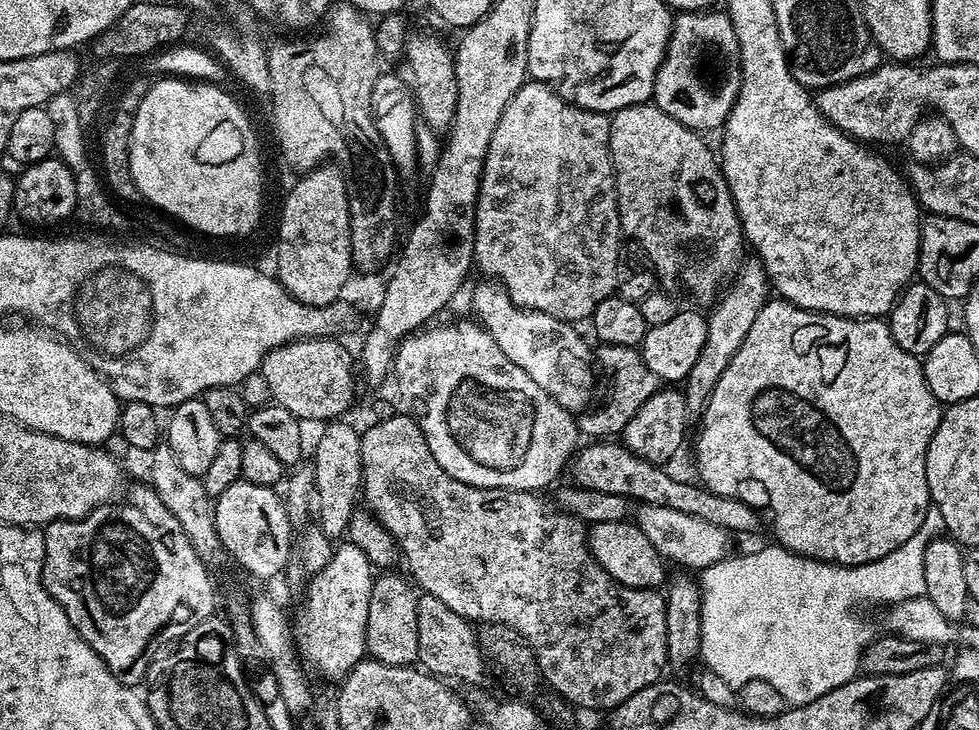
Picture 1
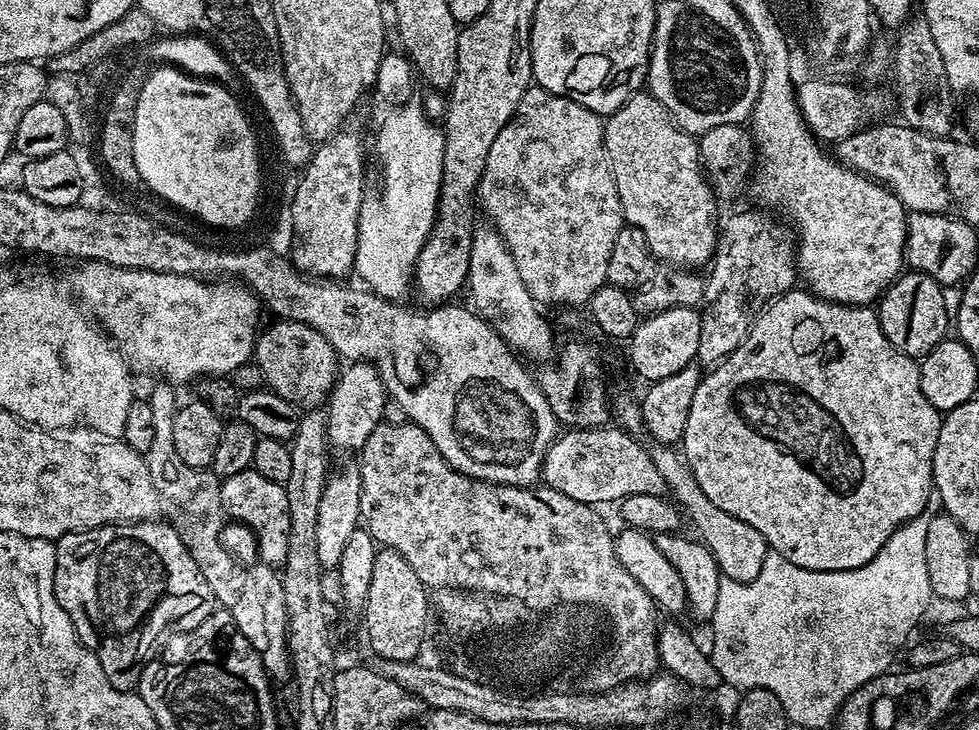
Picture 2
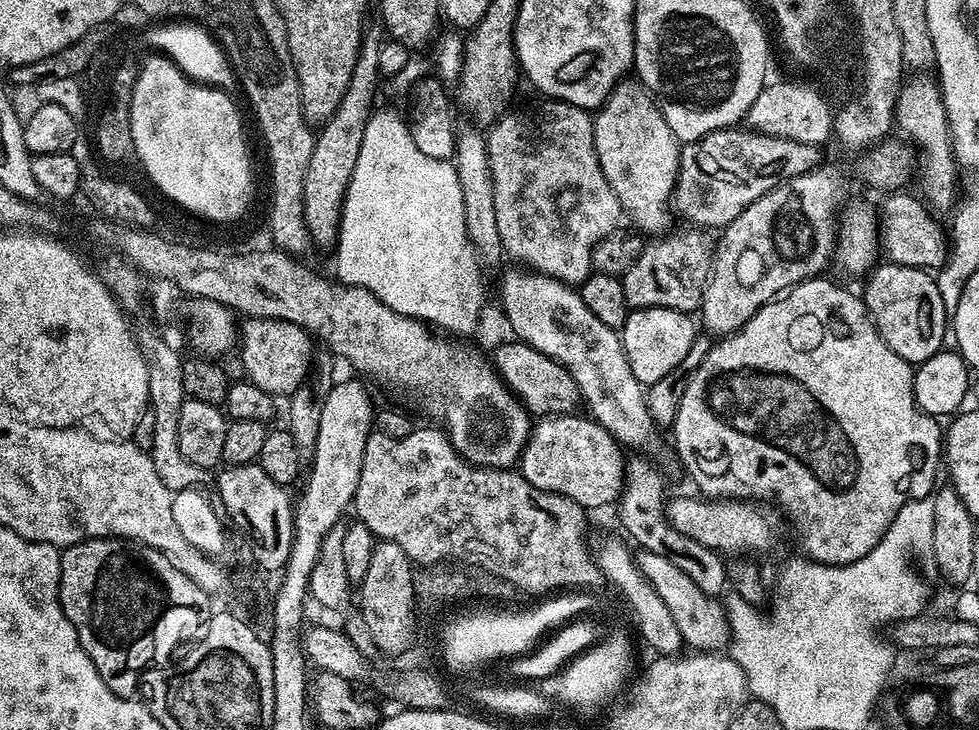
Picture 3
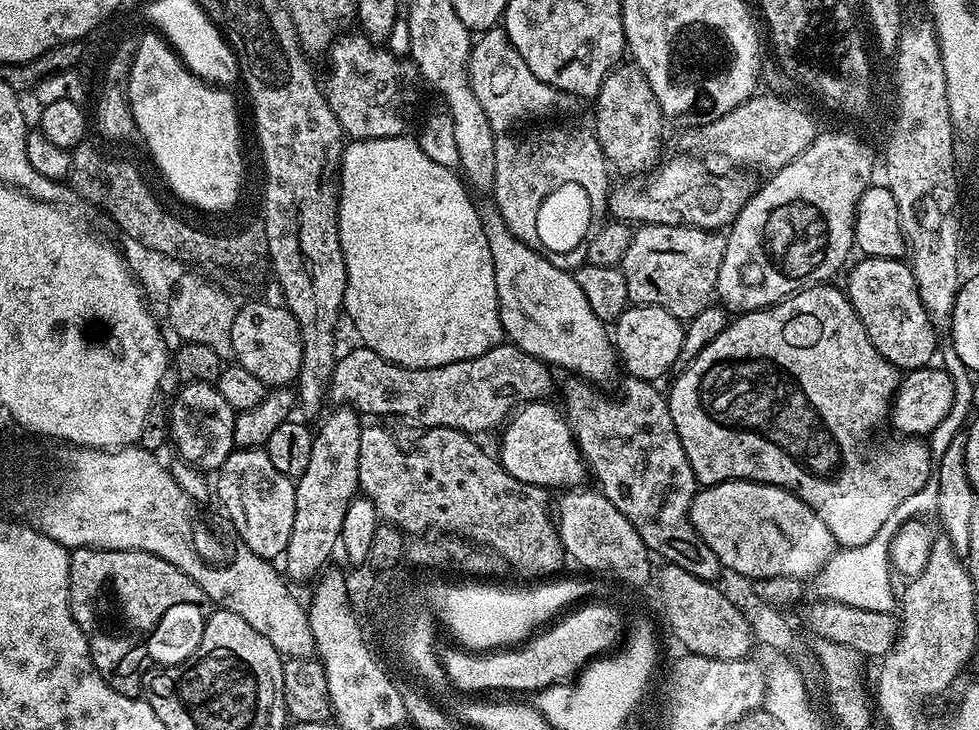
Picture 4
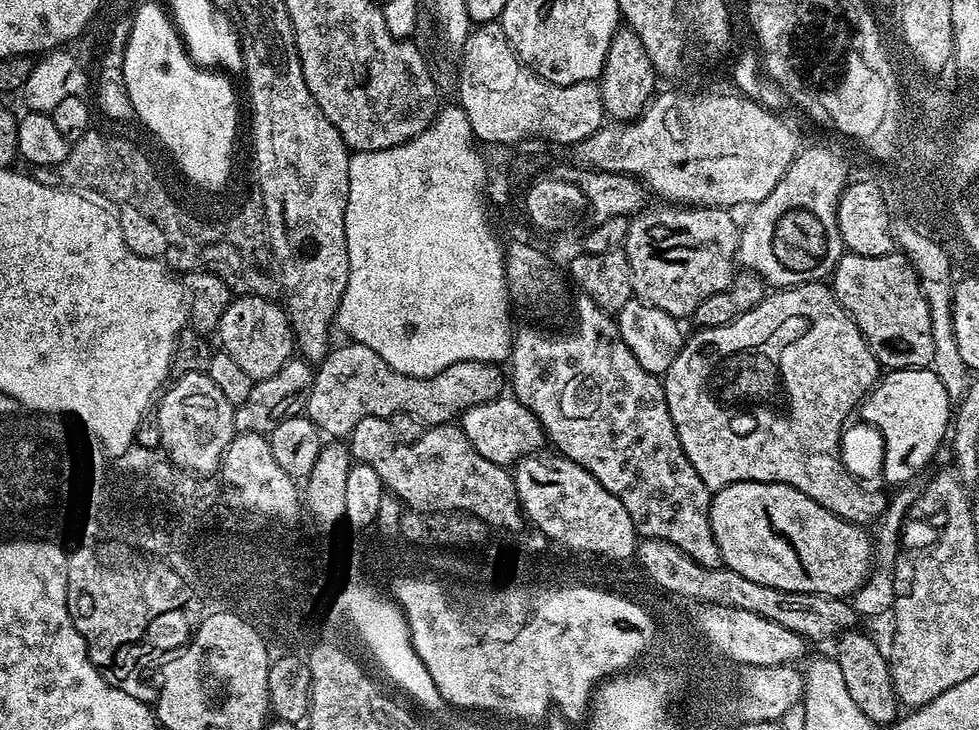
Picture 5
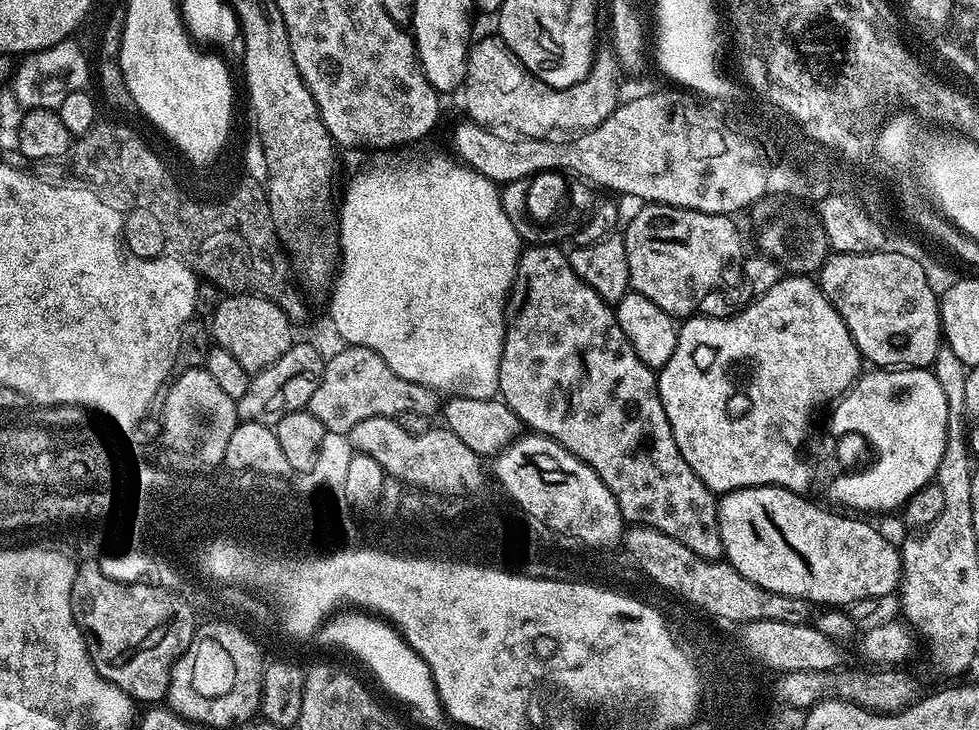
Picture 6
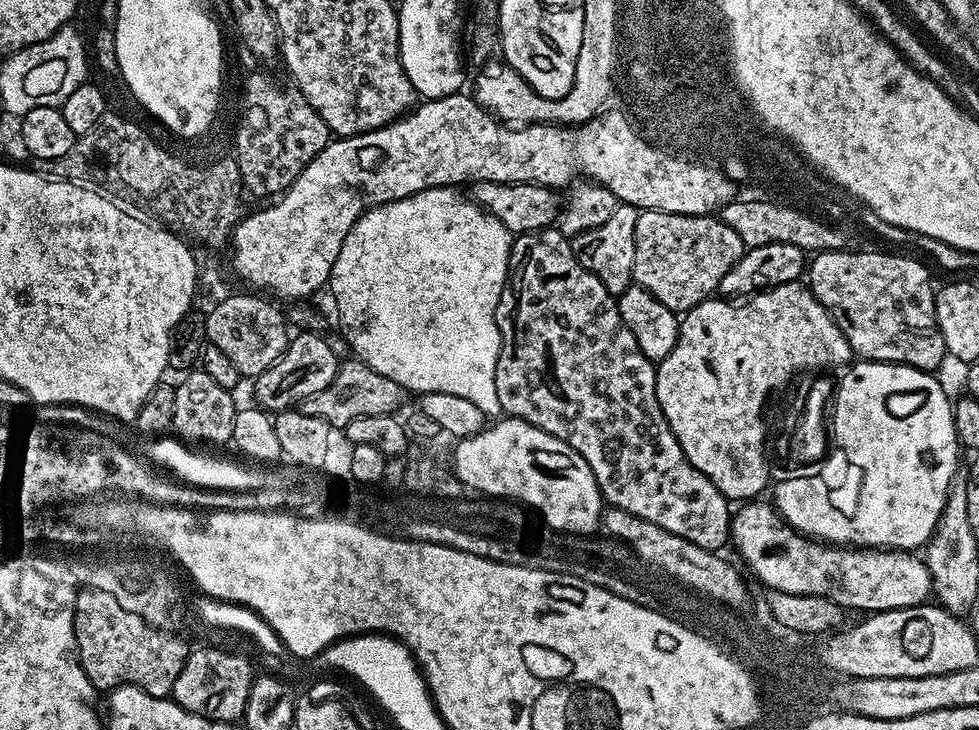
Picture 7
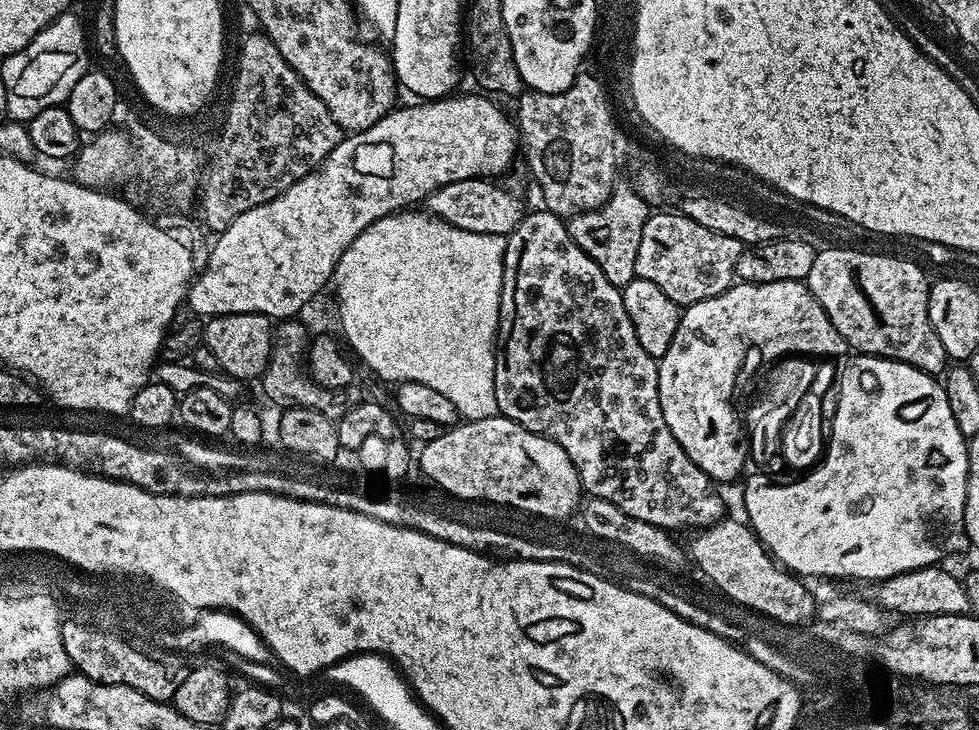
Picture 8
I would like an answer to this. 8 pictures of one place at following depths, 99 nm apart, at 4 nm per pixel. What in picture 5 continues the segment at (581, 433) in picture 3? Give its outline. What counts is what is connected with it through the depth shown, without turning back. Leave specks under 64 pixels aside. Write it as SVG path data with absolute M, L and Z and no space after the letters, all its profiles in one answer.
M501 394L495 400L470 406L459 415L458 426L466 438L470 438L470 446L474 446L482 458L495 464L515 465L523 456L539 453L543 449L540 447L546 444L544 428L538 418L511 394Z

